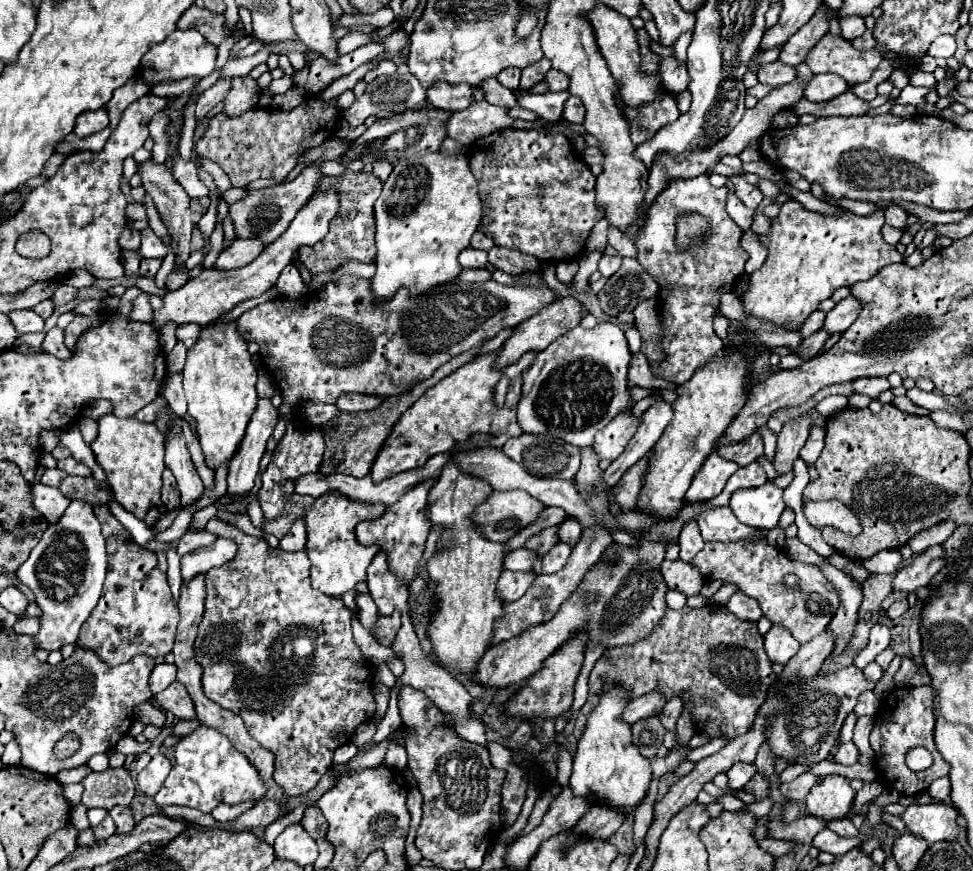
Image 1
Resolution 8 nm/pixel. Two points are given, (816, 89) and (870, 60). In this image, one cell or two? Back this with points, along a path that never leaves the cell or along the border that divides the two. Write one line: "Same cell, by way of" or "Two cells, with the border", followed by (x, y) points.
Two cells, with the border (814, 75), (824, 73), (838, 74), (839, 76), (842, 76), (848, 82), (849, 85)

